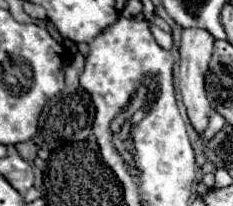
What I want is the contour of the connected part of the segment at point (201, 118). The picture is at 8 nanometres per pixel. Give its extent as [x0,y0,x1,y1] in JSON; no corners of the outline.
[178,29,214,135]

